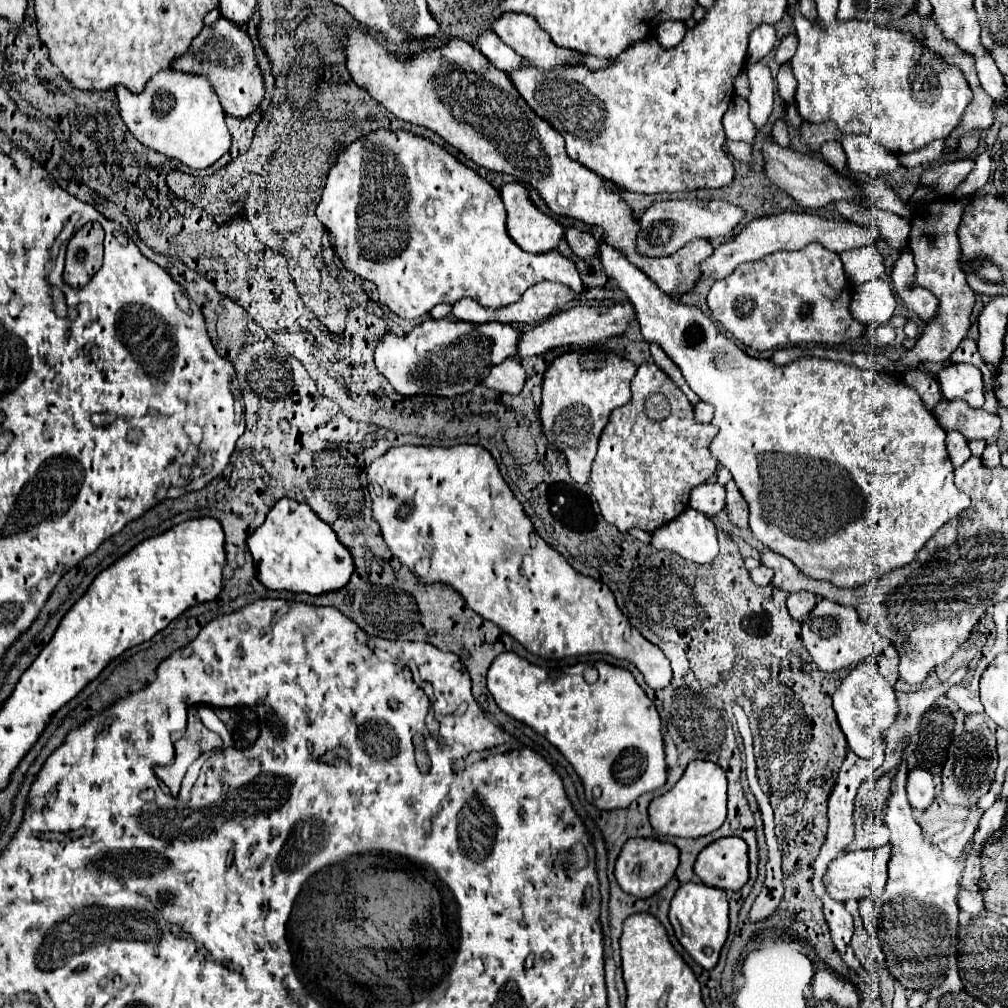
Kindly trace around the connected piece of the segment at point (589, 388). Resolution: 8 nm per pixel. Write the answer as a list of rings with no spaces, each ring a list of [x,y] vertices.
[[[598,346],[564,352],[548,366],[542,382],[542,430],[548,442],[564,452],[574,482],[588,484],[600,434],[612,410],[630,402],[630,380],[634,374],[636,366],[630,360]]]

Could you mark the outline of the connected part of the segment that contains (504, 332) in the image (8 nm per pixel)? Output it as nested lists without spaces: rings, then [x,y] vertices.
[[[452,316],[440,320],[428,318],[408,336],[386,332],[374,350],[374,364],[376,370],[402,396],[424,394],[454,398],[470,392],[484,380],[484,376],[488,376],[492,366],[516,354],[518,338],[520,332],[514,330],[510,324],[470,324],[460,322]]]

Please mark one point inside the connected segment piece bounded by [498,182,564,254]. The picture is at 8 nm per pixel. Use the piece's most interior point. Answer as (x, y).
(535, 232)

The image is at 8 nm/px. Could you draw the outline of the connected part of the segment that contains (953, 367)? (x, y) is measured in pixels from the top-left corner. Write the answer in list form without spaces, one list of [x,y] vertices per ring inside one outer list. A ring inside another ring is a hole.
[[[950,364],[940,374],[940,388],[946,400],[964,400],[972,408],[984,406],[982,374],[972,364]]]

